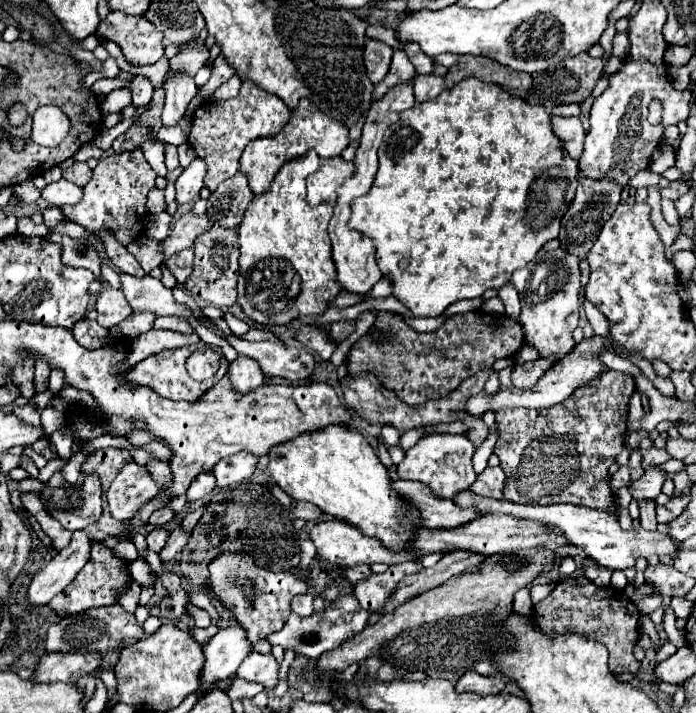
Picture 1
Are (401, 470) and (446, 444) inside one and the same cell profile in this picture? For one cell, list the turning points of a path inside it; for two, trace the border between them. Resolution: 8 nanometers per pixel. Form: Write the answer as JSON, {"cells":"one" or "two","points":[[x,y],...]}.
{"cells":"one","points":[[414,463],[422,460]]}

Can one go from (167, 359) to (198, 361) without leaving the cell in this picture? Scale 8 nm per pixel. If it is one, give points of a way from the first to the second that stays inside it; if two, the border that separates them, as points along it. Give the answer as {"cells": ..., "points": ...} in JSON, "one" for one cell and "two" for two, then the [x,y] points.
{"cells":"two","points":[[191,353],[191,355],[186,361],[187,372],[189,373],[189,376],[193,378],[193,380],[202,381]]}

